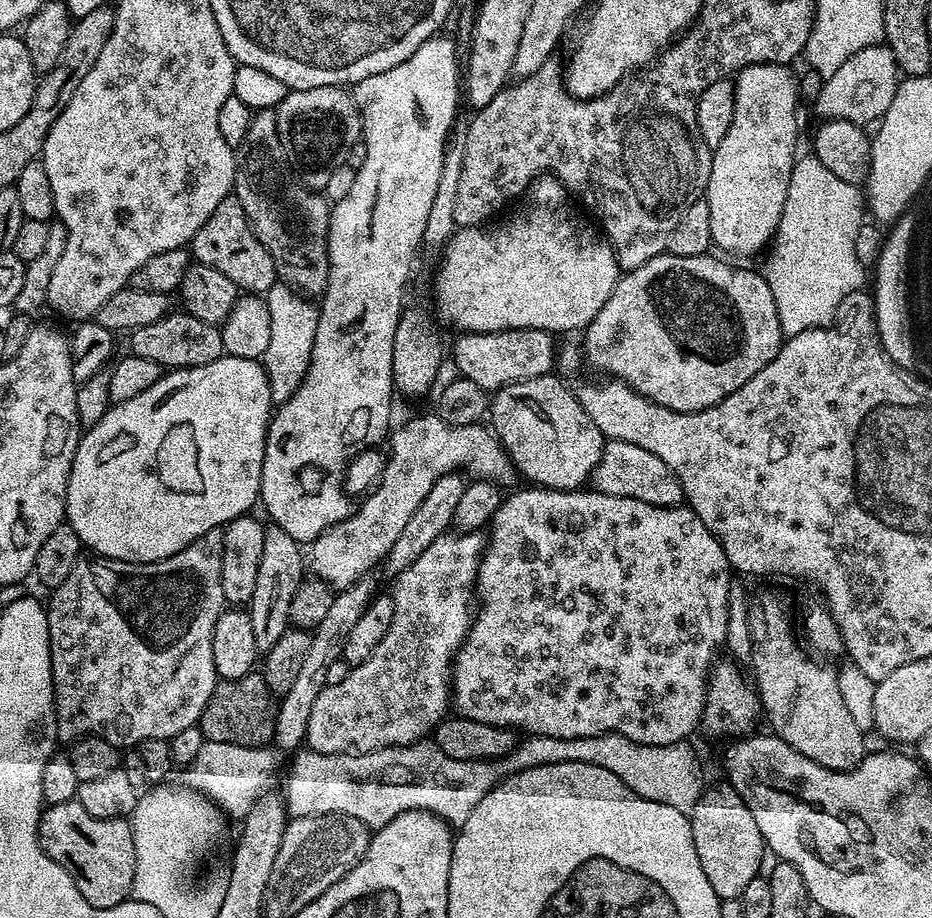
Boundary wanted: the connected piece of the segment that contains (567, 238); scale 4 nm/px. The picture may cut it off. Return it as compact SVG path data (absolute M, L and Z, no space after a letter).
M547 174L537 176L523 197L523 204L524 209L521 212L514 213L509 220L504 220L501 224L493 223L492 229L488 229L488 226L464 226L448 237L442 248L444 261L441 262L440 269L436 272L436 312L440 315L439 323L441 325L449 324L450 327L457 328L455 331L460 334L465 332L501 332L519 328L540 328L544 332L553 334L576 331L579 333L587 328L589 322L598 314L598 310L602 310L602 306L606 306L606 298L610 298L617 280L622 275L622 269L619 262L616 261L616 252L602 235L601 229L595 223L587 224L576 213L577 205L570 199L570 193L564 187L563 182L556 179L555 176Z

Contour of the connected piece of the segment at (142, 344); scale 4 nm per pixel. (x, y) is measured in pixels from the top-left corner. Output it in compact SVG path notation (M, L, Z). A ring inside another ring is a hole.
M183 310L169 311L158 322L150 322L150 326L135 328L127 337L131 355L147 358L149 362L158 362L161 369L175 370L206 366L220 356L225 355L222 332L215 324L202 322L202 318L194 318Z

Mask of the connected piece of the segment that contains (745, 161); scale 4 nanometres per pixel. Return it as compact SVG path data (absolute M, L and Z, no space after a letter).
M755 64L735 73L730 130L726 130L726 138L722 138L722 142L718 142L718 146L712 149L710 182L702 197L710 206L713 245L729 252L724 253L729 257L752 256L760 251L763 253L771 245L780 224L782 206L786 206L786 186L790 186L790 174L798 159L796 80L792 77L792 70L791 67L778 64Z

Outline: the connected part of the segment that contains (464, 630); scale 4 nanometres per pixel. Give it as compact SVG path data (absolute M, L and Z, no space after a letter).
M457 531L456 536L445 534L439 536L434 542L430 542L430 547L420 555L418 562L414 562L402 574L395 577L396 589L391 589L390 595L394 598L394 622L390 622L390 630L386 630L386 638L378 642L378 650L370 654L366 662L349 667L346 678L337 684L329 684L318 694L314 702L314 710L310 710L310 722L308 723L307 747L318 754L330 754L331 756L357 756L373 752L379 748L388 748L391 744L414 744L425 739L427 734L435 733L436 727L449 715L450 697L452 694L452 662L456 659L456 652L460 649L464 639L468 637L468 631L474 623L474 589L476 586L476 576L480 573L480 558L484 554L486 547L486 536L483 531L462 532Z

